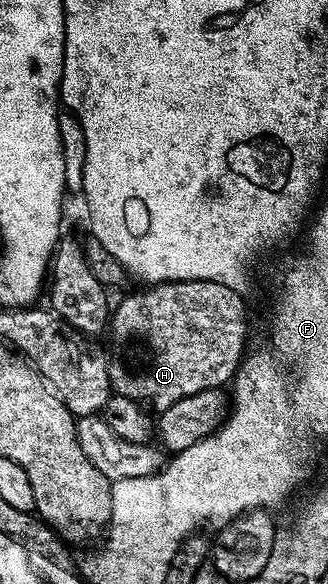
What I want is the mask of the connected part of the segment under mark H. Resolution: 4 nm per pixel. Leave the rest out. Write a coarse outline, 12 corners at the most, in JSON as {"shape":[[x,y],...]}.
{"shape":[[131,293],[107,325],[114,393],[159,414],[228,385],[246,297]]}

